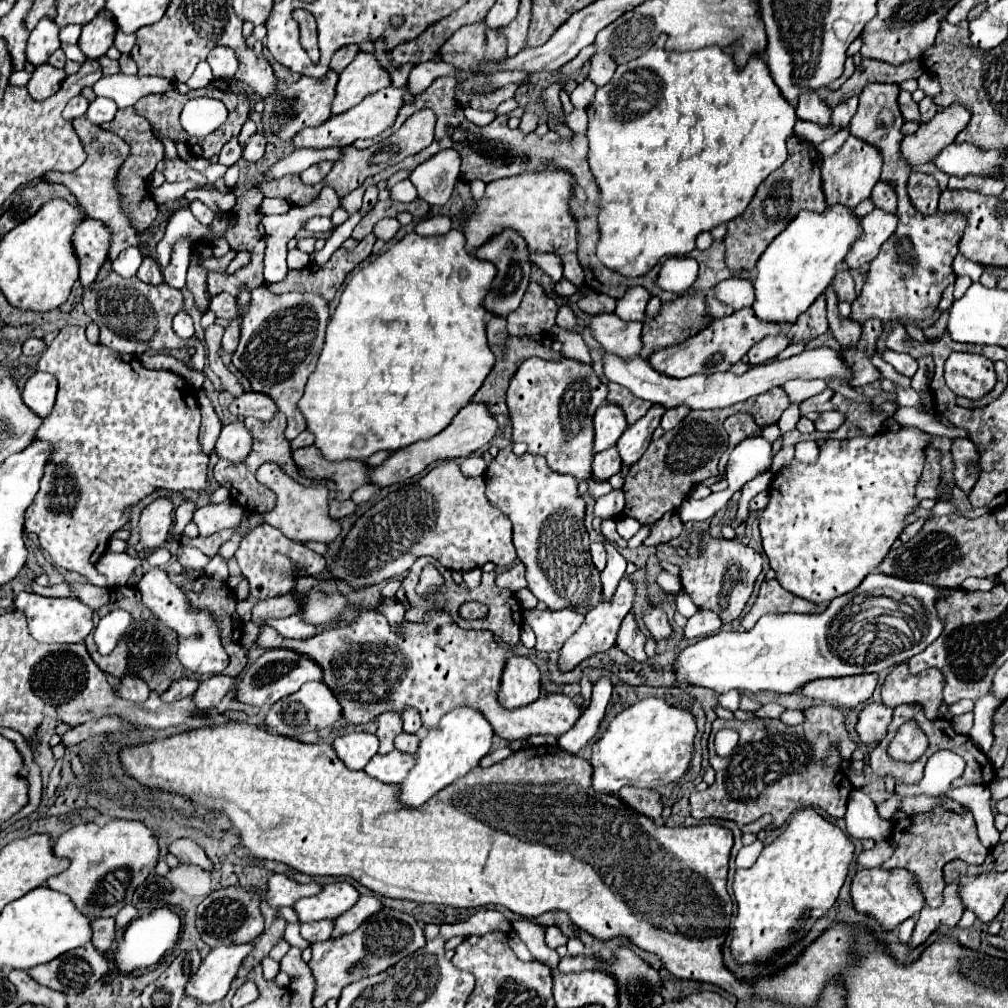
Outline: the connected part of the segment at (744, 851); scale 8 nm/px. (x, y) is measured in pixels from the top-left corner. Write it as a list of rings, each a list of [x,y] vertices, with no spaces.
[[[756,839],[752,845],[742,847],[740,853],[738,853],[738,857],[736,857],[736,867],[750,867],[750,865],[758,859],[762,847],[764,847],[764,843],[758,841],[758,839]]]

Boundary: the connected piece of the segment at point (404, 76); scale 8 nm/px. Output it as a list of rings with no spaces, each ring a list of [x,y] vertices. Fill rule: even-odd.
[[[406,64],[394,71],[390,71],[392,86],[398,88],[404,87],[407,83],[408,75],[413,67],[414,65]]]

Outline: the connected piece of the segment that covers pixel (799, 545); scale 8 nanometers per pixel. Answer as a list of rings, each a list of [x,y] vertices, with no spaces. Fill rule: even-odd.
[[[902,427],[900,433],[878,433],[874,437],[856,437],[856,439],[844,439],[844,441],[832,439],[832,441],[826,441],[820,445],[820,459],[814,465],[792,461],[780,473],[774,475],[774,479],[770,483],[770,503],[766,505],[766,509],[762,511],[762,517],[760,517],[760,533],[762,533],[764,553],[768,555],[770,567],[776,571],[778,581],[782,583],[784,589],[788,589],[790,593],[794,593],[802,599],[808,599],[812,603],[828,603],[840,595],[854,591],[866,579],[866,575],[870,575],[882,563],[882,559],[890,551],[892,543],[898,539],[898,535],[902,533],[902,529],[906,525],[904,517],[914,507],[918,507],[918,501],[914,499],[914,487],[916,487],[916,481],[924,467],[924,447],[928,445],[928,441],[930,441],[930,437],[924,431],[910,429],[910,427]]]

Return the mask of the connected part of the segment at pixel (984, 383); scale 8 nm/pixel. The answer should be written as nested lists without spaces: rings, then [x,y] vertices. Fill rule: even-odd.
[[[952,353],[946,361],[946,383],[950,385],[950,389],[956,395],[966,395],[968,399],[980,399],[984,397],[996,383],[996,373],[994,373],[994,365],[990,359],[982,357],[982,355],[974,355],[974,353]]]

